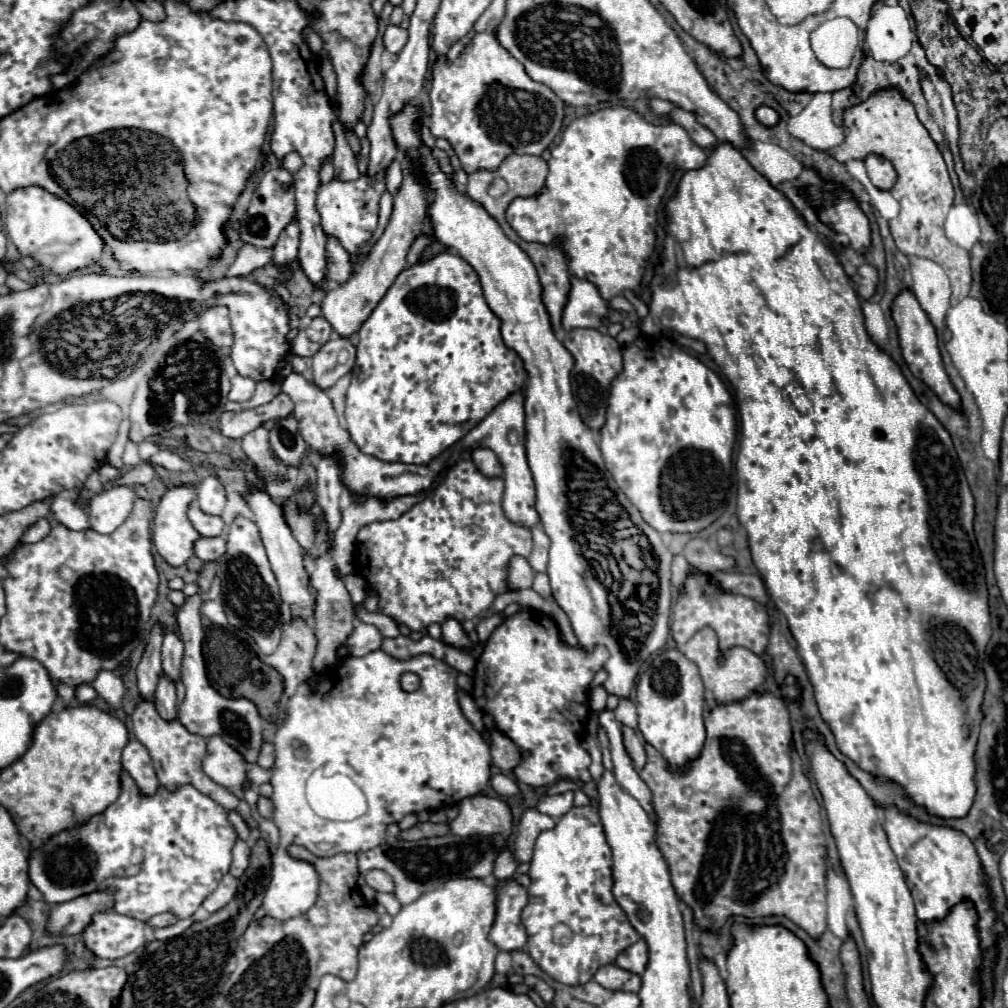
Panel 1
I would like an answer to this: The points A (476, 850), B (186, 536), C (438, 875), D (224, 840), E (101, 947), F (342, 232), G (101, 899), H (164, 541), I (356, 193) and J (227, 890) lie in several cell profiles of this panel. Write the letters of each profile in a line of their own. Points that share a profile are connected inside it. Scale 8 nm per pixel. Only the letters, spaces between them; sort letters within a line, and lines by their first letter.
A C
B H
D
E
F I
G
J

